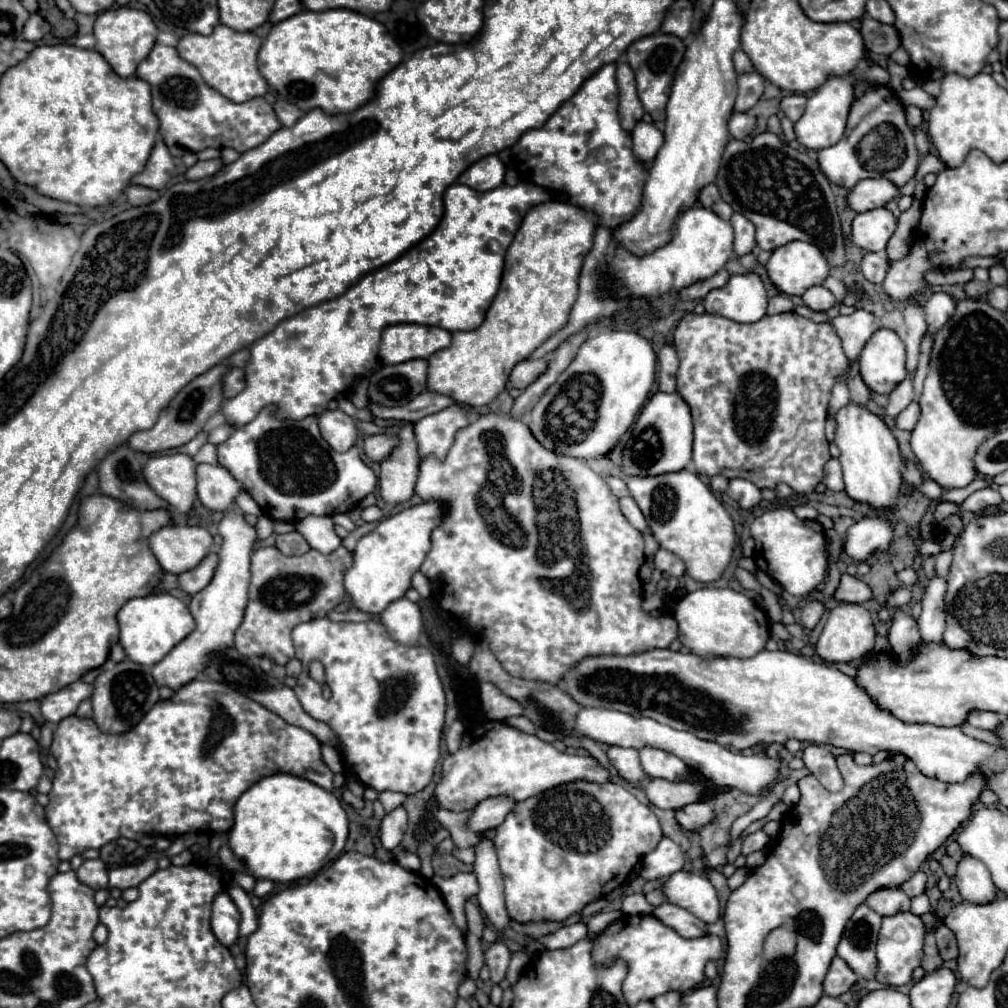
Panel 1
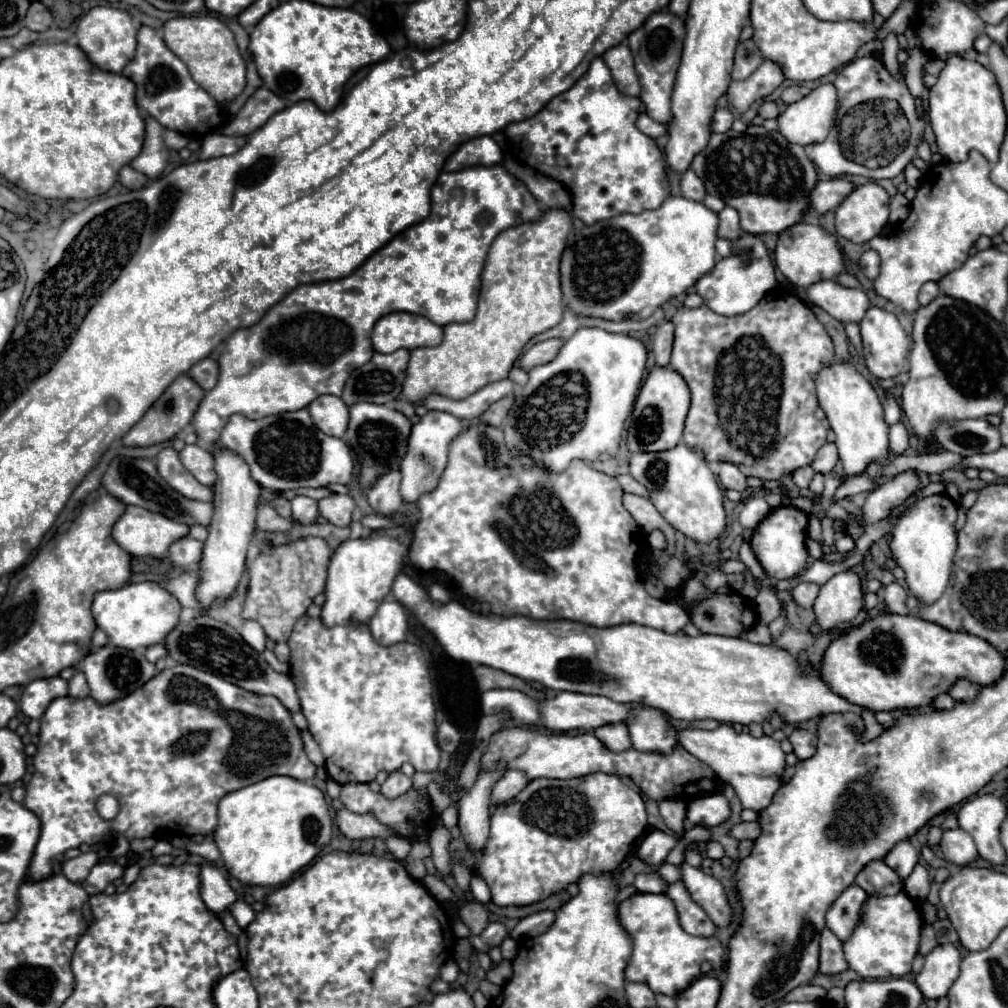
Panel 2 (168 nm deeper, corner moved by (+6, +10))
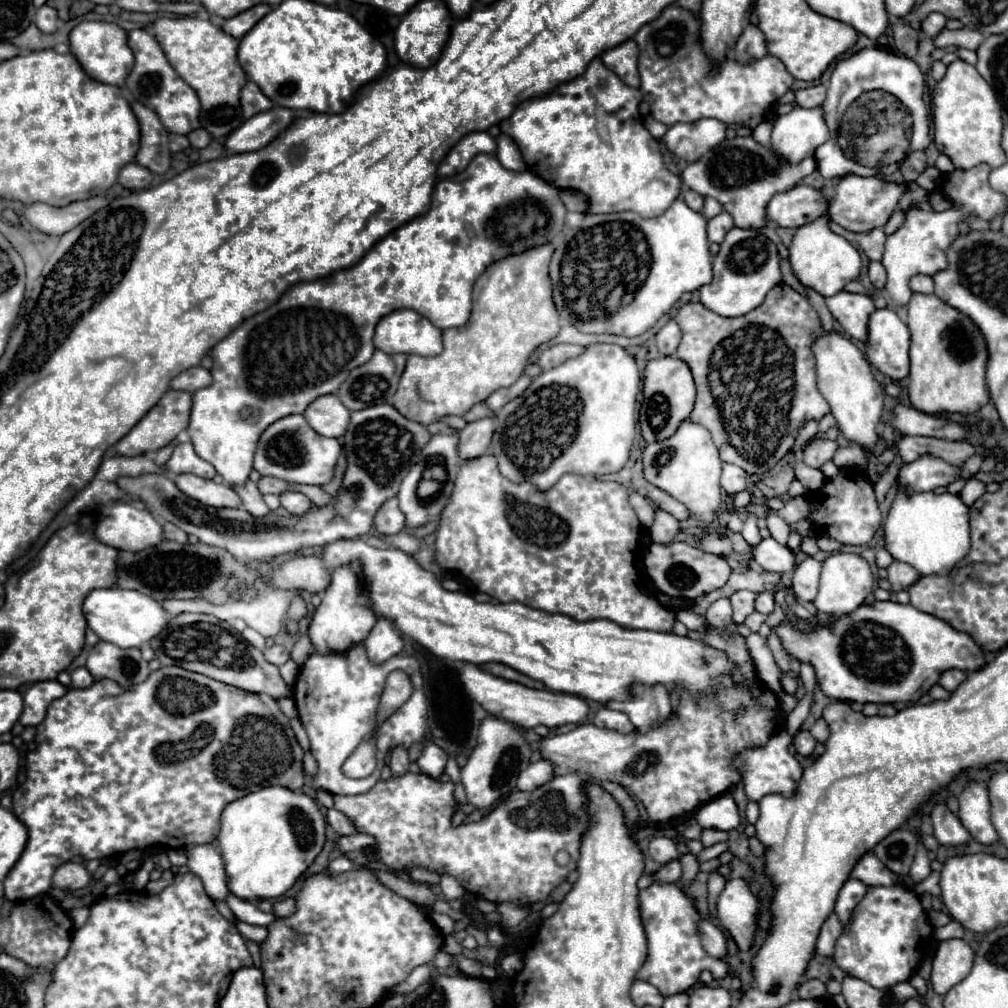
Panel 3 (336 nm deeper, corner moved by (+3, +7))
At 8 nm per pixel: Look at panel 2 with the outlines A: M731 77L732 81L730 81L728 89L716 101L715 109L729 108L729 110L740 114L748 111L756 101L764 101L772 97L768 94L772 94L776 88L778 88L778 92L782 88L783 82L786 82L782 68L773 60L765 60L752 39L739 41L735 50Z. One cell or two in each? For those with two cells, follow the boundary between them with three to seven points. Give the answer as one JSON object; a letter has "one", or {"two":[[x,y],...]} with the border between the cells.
{"A":{"two":[[764,59],[744,79],[732,80]]}}

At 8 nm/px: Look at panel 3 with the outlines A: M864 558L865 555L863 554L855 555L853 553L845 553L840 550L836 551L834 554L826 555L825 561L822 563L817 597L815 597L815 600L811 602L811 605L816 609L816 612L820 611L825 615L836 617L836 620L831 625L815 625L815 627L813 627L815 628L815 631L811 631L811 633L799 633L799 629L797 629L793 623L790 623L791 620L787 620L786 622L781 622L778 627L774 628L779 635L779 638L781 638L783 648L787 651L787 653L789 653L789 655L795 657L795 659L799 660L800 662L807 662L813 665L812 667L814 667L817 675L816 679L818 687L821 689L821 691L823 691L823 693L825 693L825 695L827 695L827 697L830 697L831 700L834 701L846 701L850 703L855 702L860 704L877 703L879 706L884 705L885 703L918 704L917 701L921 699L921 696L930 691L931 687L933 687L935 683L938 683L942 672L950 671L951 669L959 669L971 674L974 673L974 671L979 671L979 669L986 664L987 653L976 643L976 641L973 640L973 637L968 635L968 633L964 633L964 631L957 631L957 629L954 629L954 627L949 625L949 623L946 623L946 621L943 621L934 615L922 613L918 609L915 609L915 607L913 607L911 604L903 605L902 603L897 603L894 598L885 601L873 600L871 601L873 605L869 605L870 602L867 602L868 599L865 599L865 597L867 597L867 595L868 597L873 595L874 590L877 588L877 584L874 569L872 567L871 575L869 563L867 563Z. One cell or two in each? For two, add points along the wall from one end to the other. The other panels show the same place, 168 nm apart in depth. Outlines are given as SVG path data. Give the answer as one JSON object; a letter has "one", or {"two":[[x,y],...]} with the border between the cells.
{"A":{"two":[[867,602],[851,611],[836,618]]}}

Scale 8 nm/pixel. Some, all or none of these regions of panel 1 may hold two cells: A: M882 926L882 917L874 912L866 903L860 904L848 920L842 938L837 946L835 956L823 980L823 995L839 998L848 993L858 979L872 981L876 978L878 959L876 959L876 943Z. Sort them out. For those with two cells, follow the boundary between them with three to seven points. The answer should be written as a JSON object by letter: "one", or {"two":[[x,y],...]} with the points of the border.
{"A":{"two":[[837,954],[848,966],[859,978]]}}

